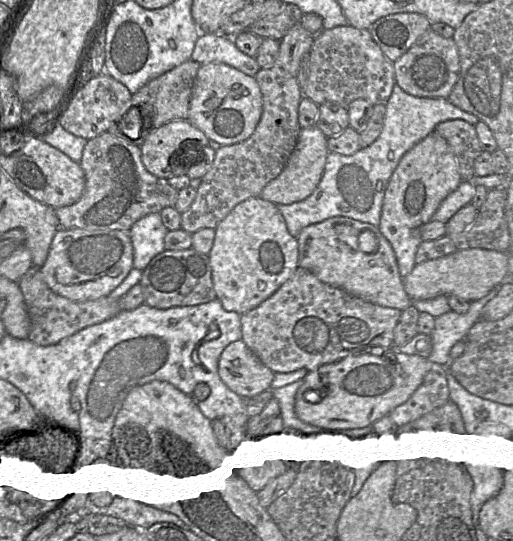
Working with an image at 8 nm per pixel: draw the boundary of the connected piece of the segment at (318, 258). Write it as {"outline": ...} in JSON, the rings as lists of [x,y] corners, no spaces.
{"outline":[[[335,216],[303,228],[296,239],[298,266],[313,273],[321,282],[381,307],[403,311],[411,305],[395,253],[377,226]]]}

